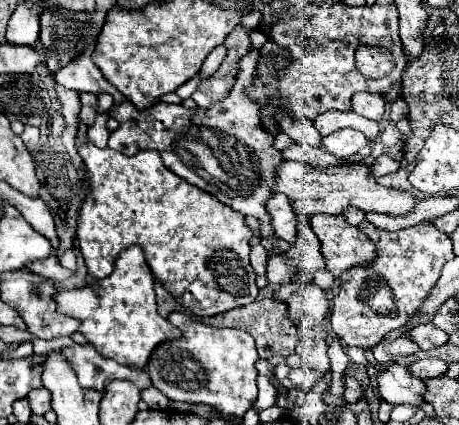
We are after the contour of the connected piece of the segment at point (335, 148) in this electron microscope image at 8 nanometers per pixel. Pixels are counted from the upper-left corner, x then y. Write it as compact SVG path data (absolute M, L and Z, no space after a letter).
M341 128L323 138L323 148L339 158L349 158L357 154L365 144L367 144L367 138L363 136L363 132L353 128Z

